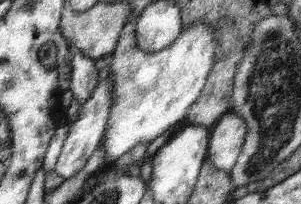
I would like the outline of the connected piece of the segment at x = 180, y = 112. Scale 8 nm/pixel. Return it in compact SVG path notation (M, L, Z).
M129 16L128 21L118 37L118 43L114 54L110 55L110 74L113 83L113 104L110 108L108 122L104 129L104 140L106 149L106 163L116 162L120 156L124 156L140 144L152 142L158 135L162 135L168 127L178 123L188 109L194 107L192 103L202 95L206 87L207 77L215 66L215 48L217 37L214 29L204 25L195 24L194 28L183 29L181 35L168 45L168 48L160 52L148 54L140 50L136 39L136 20Z

